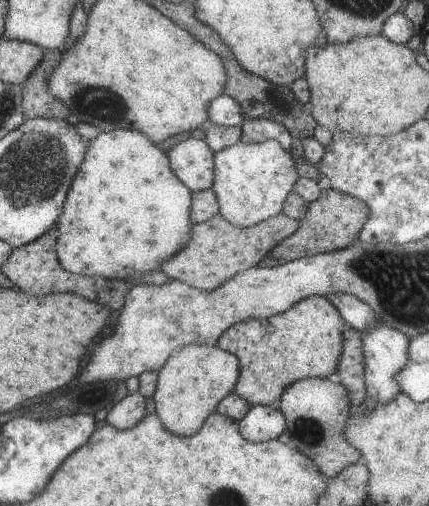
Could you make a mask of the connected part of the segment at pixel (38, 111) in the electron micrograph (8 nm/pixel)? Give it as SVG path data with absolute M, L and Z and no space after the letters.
M44 50L41 62L33 72L21 82L20 88L20 107L24 119L33 119L34 117L43 117L47 119L65 119L69 115L65 104L62 104L53 98L47 92L47 78L51 70L59 64L61 60L61 50Z

